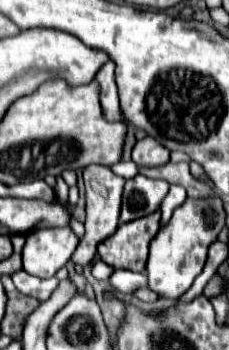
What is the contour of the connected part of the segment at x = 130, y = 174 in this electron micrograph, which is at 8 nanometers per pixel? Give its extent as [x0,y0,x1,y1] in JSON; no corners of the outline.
[111,162,139,180]

